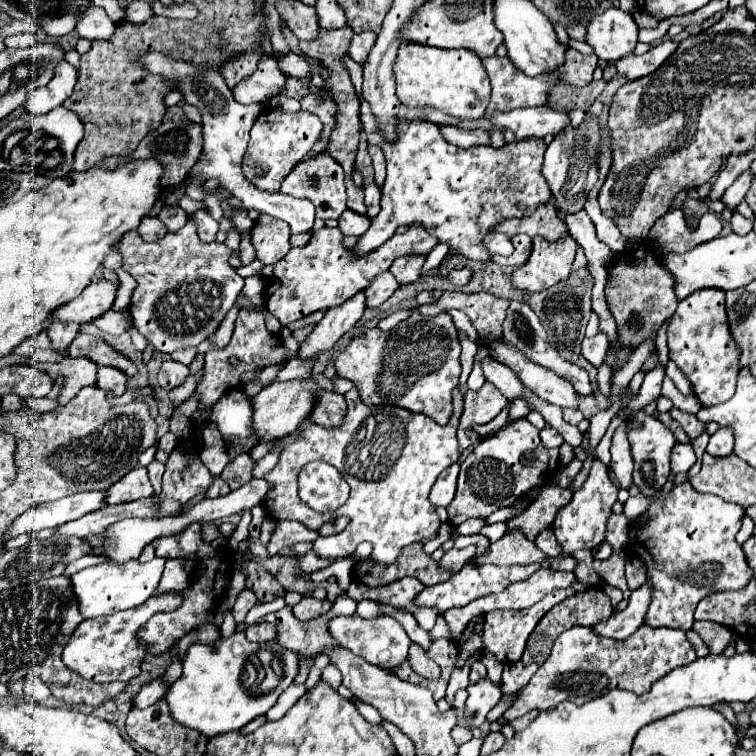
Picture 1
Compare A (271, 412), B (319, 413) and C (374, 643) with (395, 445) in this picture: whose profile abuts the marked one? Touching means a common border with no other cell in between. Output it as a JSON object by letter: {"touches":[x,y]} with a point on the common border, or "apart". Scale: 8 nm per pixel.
{"A":{"touches":[300,423]},"B":{"touches":[334,426]},"C":"apart"}

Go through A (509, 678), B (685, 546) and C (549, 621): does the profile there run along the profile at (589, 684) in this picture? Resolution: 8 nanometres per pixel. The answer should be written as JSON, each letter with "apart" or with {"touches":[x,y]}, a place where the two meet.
{"A":{"touches":[530,679]},"B":{"touches":[664,627]},"C":{"touches":[561,634]}}

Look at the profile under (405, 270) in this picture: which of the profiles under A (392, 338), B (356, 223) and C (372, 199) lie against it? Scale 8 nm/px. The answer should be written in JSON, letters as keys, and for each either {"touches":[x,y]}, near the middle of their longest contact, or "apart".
{"A":"apart","B":"apart","C":"apart"}

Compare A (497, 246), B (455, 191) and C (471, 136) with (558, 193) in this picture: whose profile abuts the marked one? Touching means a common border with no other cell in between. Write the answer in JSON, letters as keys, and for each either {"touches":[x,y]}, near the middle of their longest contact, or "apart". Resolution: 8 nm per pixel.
{"A":"apart","B":{"touches":[543,175]},"C":"apart"}

